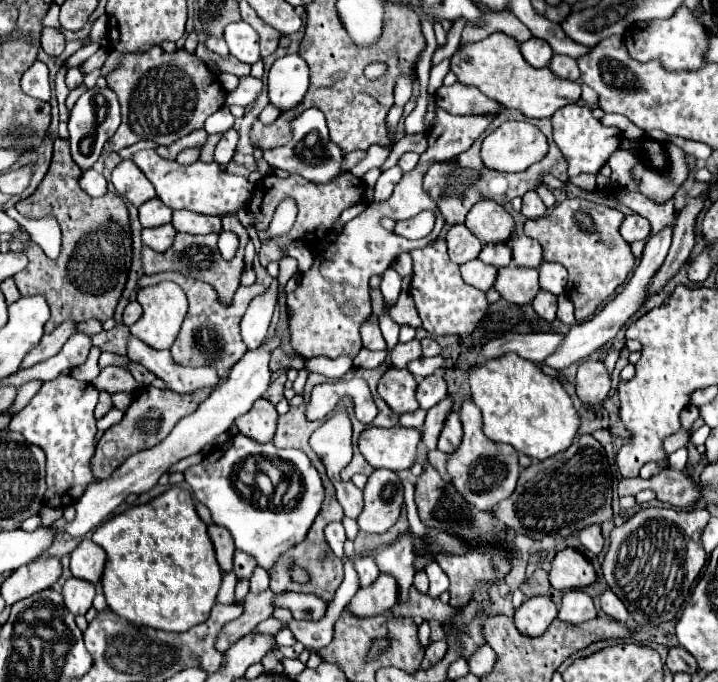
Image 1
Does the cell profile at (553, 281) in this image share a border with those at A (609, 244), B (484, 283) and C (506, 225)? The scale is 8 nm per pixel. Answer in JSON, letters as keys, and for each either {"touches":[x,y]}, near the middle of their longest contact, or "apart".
{"A":{"touches":[564,268]},"B":"apart","C":"apart"}

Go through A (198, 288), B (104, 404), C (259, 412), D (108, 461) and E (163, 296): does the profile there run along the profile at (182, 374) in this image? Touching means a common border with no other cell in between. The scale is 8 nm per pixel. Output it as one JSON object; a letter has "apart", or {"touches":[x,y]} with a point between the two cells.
{"A":{"touches":[193,366]},"B":"apart","C":"apart","D":{"touches":[188,393]},"E":{"touches":[147,344]}}

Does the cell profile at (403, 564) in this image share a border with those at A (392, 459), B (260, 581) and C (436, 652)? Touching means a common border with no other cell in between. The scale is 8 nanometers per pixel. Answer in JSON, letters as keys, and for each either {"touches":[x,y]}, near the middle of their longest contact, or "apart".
{"A":"apart","B":"apart","C":"apart"}

